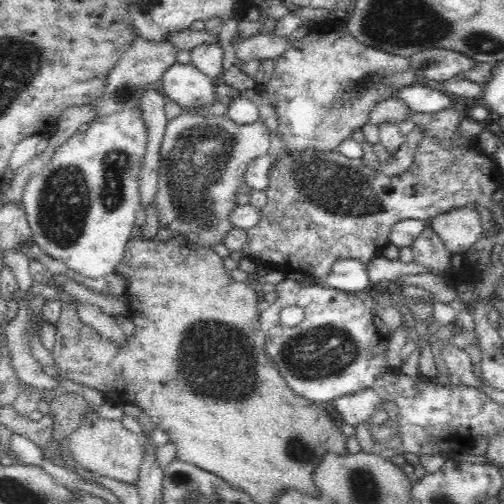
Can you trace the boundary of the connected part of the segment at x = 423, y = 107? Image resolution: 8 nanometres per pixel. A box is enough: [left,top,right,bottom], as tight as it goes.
[390,84,454,113]

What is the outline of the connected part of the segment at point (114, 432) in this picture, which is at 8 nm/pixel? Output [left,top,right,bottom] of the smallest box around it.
[68,412,144,484]

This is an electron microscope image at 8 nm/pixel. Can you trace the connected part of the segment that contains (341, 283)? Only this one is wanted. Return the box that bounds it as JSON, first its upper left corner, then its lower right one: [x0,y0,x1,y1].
[309,259,371,295]

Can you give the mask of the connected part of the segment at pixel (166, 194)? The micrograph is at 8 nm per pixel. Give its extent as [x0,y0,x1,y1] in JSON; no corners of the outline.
[155,113,270,247]

